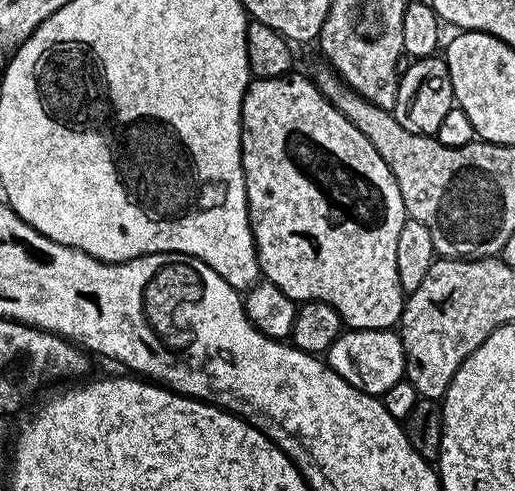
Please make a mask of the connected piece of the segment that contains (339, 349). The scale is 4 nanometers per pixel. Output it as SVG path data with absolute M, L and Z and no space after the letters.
M380 328L379 330L342 331L341 336L329 347L327 363L339 378L343 378L351 386L363 390L368 396L378 398L385 395L395 382L403 379L405 374L405 351L400 335L396 331Z

